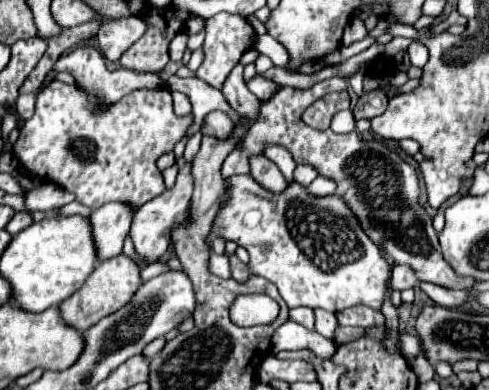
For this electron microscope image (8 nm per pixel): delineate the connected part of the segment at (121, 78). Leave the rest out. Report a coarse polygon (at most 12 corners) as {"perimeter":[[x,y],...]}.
{"perimeter":[[79,44],[53,70],[117,102],[135,88],[161,88],[158,74],[109,72],[95,46]]}

